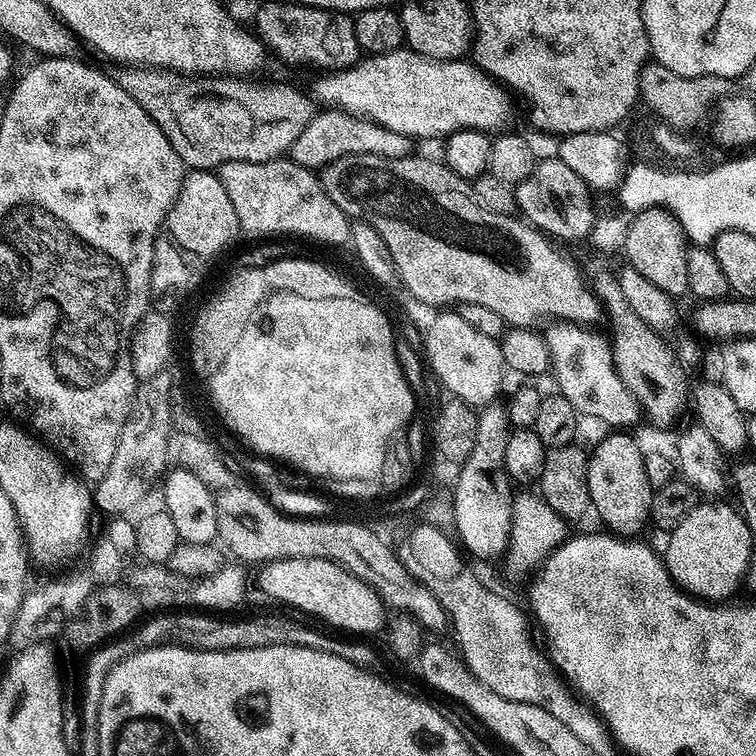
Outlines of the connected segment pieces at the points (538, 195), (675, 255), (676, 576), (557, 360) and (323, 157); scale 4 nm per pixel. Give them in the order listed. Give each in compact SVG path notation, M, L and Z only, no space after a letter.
M558 158L537 159L536 169L521 184L515 185L514 195L519 215L533 228L557 241L584 240L592 230L596 216L592 212L593 193L586 182Z
M649 210L633 215L628 221L625 230L625 244L622 249L627 263L642 274L642 278L650 278L658 290L662 290L670 297L687 297L688 279L686 278L686 237L680 224L673 219L670 212L666 210Z
M697 503L696 508L667 533L668 545L662 548L662 559L672 579L685 592L712 602L724 602L735 597L732 595L739 584L745 583L748 563L754 555L754 534L739 511L729 504Z
M555 323L546 332L548 353L553 371L556 370L558 392L565 396L581 417L601 420L612 430L628 430L642 418L642 407L636 396L622 380L612 357L612 345L594 330L585 327Z
M320 110L306 122L306 130L294 138L287 155L295 164L303 168L319 170L330 162L338 162L338 158L357 156L358 154L374 154L382 158L402 158L413 151L413 137L391 132L377 124L369 124L366 120L358 120L354 116L346 116L335 110Z

